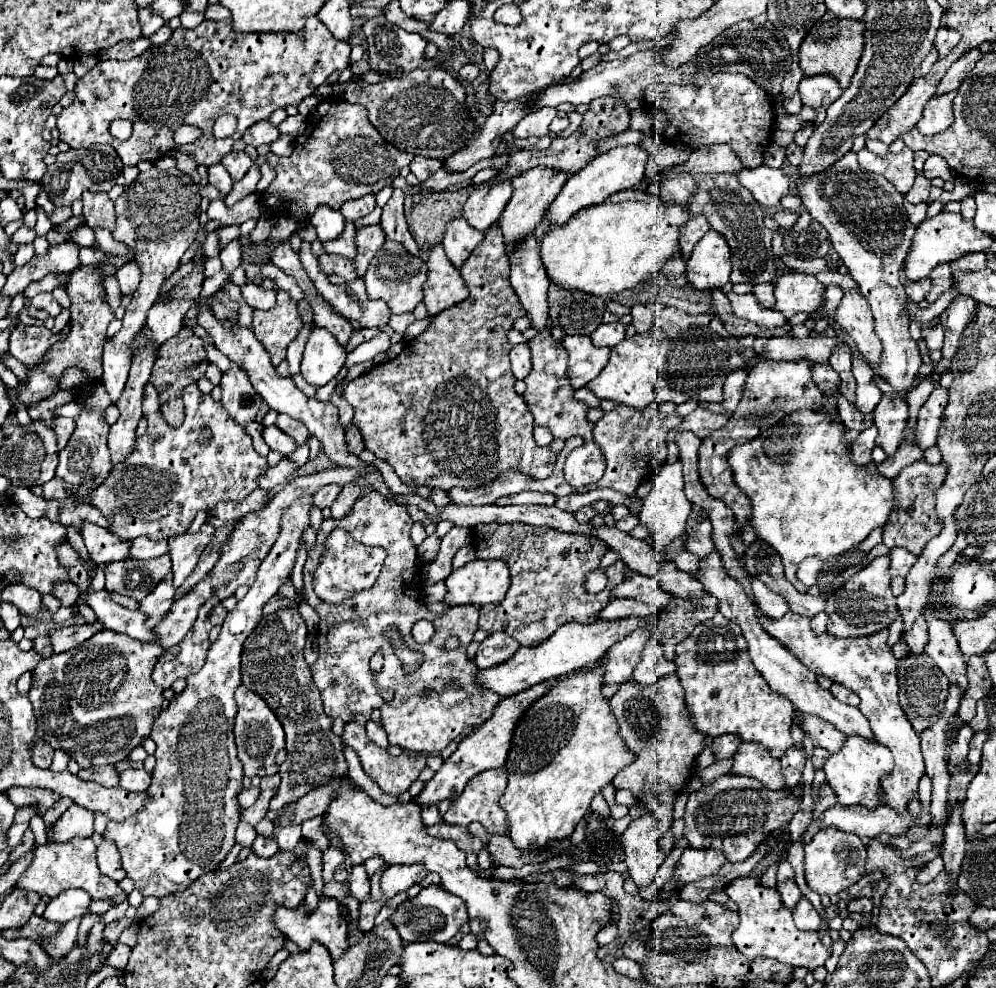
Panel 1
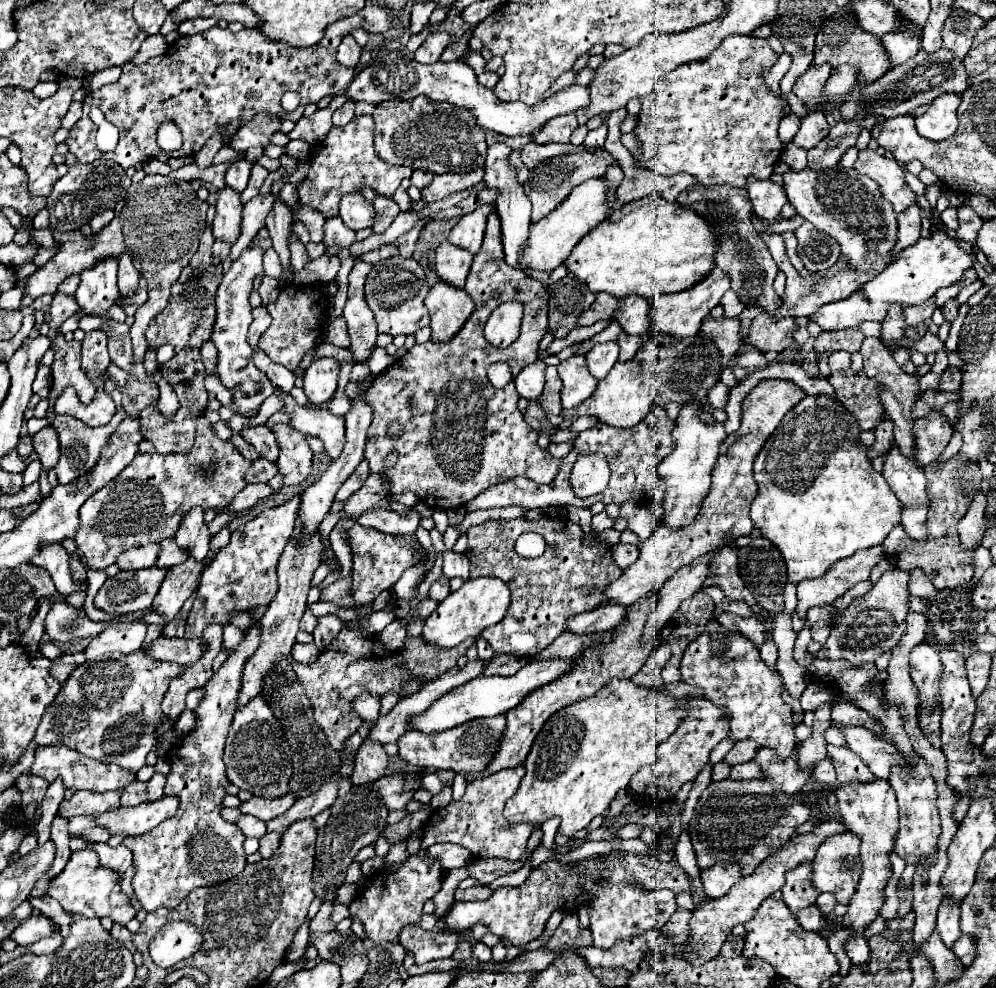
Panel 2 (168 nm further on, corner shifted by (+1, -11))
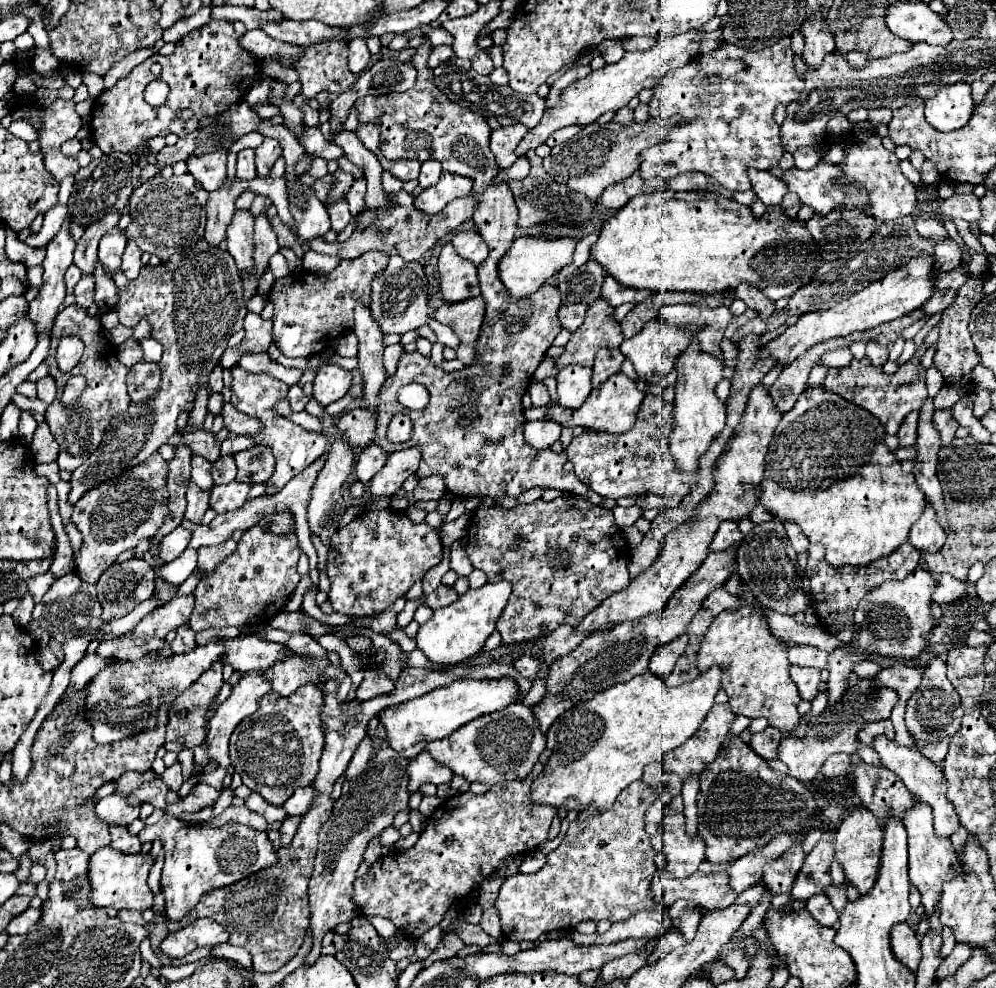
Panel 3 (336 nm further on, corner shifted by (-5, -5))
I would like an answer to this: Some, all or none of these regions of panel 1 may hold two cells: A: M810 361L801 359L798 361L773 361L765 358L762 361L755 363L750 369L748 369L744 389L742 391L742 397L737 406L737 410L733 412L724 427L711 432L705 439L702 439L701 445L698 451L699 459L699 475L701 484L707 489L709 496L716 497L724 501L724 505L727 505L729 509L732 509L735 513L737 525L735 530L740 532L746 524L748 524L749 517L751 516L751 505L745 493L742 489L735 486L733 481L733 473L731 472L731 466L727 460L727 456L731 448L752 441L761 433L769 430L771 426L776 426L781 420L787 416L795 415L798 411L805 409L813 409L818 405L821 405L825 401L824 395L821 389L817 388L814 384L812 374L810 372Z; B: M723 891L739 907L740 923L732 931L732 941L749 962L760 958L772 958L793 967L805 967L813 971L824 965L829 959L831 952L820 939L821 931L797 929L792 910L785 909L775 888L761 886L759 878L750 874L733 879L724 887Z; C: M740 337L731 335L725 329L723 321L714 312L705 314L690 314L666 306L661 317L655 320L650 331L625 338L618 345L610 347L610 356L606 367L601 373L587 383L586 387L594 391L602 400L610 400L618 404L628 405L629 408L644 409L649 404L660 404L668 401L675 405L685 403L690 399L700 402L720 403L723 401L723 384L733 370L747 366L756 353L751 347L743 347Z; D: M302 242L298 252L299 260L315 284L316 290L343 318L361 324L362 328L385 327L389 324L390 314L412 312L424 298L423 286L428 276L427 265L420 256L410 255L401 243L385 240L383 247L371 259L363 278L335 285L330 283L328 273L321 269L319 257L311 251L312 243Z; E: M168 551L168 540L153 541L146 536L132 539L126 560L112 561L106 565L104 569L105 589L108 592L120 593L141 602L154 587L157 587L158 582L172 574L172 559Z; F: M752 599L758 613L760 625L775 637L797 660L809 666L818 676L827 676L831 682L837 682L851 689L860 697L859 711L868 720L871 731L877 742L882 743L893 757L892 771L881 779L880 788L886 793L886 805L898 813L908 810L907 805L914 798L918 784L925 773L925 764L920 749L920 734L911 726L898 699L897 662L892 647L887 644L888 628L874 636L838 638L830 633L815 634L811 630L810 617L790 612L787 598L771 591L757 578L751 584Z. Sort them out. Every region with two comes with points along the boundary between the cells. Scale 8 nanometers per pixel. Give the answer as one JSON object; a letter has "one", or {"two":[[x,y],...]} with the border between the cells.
{"A":"one","B":"one","C":"one","D":{"two":[[362,278],[366,294],[371,299],[381,299],[388,307],[390,313]]},"E":{"two":[[167,554],[161,554],[148,559],[126,560]]},"F":{"two":[[756,607],[765,615],[774,619],[785,612],[789,612]]}}

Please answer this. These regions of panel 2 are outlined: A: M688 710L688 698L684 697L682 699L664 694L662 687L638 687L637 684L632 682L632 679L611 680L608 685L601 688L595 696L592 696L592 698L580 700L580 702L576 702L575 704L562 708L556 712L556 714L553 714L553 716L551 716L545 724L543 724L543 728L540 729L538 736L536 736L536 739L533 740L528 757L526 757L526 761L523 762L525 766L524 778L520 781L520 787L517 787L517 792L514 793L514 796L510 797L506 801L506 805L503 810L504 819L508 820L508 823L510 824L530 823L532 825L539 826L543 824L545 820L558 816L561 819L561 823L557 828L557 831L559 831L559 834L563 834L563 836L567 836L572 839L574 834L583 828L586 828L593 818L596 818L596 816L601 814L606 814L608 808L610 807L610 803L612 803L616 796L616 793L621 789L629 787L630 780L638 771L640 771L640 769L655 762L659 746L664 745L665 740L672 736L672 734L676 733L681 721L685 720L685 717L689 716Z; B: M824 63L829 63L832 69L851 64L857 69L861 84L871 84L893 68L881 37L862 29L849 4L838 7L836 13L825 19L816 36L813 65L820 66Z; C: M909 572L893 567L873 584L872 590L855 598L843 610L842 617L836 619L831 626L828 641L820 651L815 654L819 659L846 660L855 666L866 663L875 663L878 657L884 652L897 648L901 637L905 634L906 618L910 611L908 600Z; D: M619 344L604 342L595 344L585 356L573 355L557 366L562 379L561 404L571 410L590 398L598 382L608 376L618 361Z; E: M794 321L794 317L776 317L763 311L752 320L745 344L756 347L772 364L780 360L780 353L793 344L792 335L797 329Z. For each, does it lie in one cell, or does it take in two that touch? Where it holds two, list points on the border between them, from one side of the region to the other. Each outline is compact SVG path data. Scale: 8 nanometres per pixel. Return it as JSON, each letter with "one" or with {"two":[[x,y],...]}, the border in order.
{"A":"one","B":"one","C":"one","D":{"two":[[585,356],[588,371],[598,381]]},"E":"one"}

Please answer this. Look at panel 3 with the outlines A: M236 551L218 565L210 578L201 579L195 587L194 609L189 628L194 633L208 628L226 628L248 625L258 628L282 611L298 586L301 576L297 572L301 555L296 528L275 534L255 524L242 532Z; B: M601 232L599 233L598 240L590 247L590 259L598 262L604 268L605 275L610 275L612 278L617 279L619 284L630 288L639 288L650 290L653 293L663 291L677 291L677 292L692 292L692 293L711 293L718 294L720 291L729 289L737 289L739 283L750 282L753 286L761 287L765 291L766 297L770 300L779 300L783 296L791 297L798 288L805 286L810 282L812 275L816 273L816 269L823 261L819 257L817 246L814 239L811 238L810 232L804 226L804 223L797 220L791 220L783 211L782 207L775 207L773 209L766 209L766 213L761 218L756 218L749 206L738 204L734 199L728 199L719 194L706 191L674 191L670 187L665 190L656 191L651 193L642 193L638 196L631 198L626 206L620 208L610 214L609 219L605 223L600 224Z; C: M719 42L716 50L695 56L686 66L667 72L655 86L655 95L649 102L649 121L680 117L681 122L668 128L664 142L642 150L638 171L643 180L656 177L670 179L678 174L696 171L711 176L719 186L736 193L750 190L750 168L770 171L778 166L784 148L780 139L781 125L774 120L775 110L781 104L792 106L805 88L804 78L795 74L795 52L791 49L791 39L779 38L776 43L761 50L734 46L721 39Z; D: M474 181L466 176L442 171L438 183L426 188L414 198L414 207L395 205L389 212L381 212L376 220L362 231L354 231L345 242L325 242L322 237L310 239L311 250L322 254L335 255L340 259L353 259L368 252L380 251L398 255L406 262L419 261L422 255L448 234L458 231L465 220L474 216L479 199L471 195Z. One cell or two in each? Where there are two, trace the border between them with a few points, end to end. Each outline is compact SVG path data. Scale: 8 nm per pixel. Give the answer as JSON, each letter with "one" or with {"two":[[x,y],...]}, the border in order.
{"A":"one","B":"one","C":"one","D":{"two":[[470,195],[455,197],[435,213],[427,213],[414,208]]}}

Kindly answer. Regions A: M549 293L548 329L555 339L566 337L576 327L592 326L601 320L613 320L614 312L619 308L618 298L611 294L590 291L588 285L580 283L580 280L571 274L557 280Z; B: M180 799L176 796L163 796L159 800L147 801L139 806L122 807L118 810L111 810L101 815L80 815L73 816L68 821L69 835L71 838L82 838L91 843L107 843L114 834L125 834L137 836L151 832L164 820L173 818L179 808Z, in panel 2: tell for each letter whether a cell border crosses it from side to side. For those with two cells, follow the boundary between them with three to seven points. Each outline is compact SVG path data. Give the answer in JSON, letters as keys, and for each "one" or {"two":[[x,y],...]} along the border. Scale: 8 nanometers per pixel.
{"A":{"two":[[597,293],[591,306],[575,320],[577,326]]},"B":{"two":[[95,815],[95,819],[112,834]]}}

